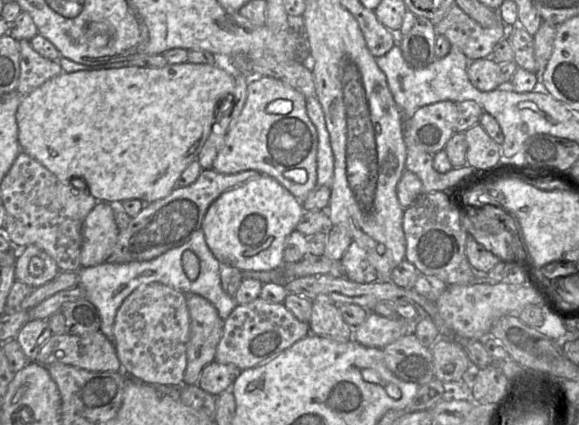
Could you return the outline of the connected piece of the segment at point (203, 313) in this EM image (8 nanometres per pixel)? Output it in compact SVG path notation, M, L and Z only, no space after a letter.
M193 293L184 294L190 316L190 337L186 345L187 366L183 382L192 385L198 382L203 368L215 361L225 321L206 298Z

